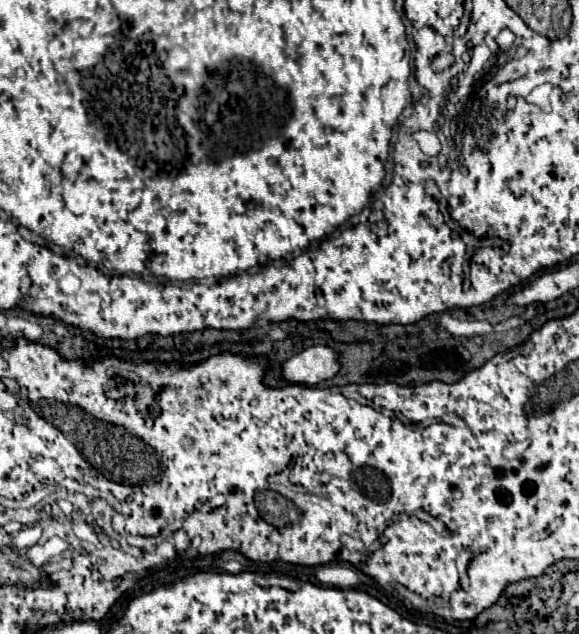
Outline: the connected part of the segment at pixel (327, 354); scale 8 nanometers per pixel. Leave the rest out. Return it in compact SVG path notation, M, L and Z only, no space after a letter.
M311 346L281 364L281 380L289 384L315 386L337 374L337 354L329 346Z

